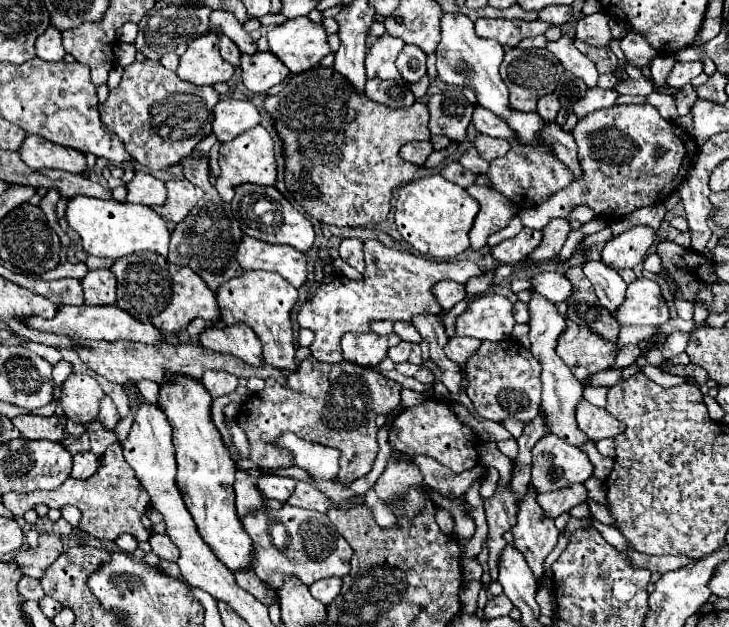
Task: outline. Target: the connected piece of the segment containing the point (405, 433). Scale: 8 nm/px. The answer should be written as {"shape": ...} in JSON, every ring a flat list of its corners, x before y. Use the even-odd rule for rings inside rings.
{"shape":[[428,398,426,402,418,406,404,408,390,430,390,446,394,450,402,450,406,454,424,454,438,460,442,466,450,468,456,474,462,474,464,470,472,470,478,464,478,452,476,452,476,438,474,432,460,424,456,414,450,410,446,402]]}

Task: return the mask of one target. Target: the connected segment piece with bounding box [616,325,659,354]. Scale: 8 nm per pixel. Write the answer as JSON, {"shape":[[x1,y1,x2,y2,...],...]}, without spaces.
{"shape":[[623,326,619,332,616,354,627,344,638,344,642,340,649,340,652,336,659,334,657,326]]}

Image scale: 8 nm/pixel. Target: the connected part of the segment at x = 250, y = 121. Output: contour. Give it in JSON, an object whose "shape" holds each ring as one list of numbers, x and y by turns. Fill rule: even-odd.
{"shape":[[222,98,214,108,212,132,220,142,230,142,260,122,260,112,250,100]]}

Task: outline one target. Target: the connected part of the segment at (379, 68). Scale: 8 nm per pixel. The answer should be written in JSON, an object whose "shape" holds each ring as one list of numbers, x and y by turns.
{"shape":[[382,34,370,48,366,56,366,72,368,78,382,78,382,80,404,80,394,62,400,50,404,48,404,42,400,38,394,38,390,34]]}

